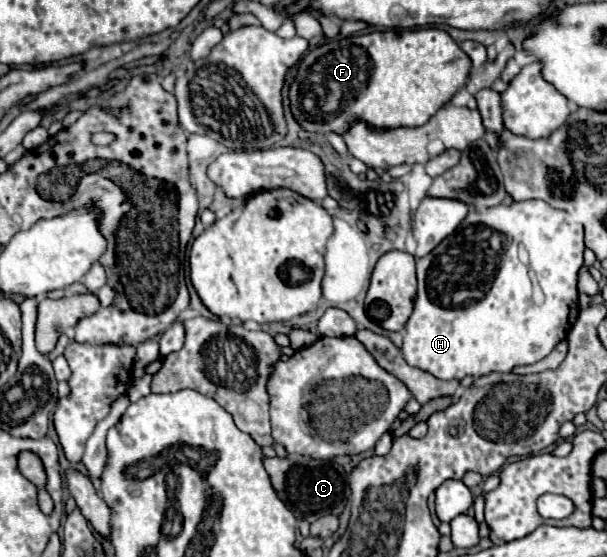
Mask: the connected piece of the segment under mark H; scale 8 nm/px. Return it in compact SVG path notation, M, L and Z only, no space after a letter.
M523 200L523 202L513 202L509 206L497 204L483 212L471 210L463 218L463 224L459 224L459 228L451 236L447 236L439 246L435 246L427 256L417 260L419 292L415 298L413 314L405 326L405 338L403 338L403 346L401 346L401 352L407 360L407 364L421 368L441 380L461 380L465 376L479 378L479 376L485 376L491 372L511 372L515 366L539 362L555 348L555 344L565 340L567 332L571 330L571 326L577 320L577 314L579 314L577 278L579 278L579 270L583 268L583 250L585 250L583 226L577 224L575 220L571 220L571 216L567 212L555 210L549 204L545 204L543 200Z

